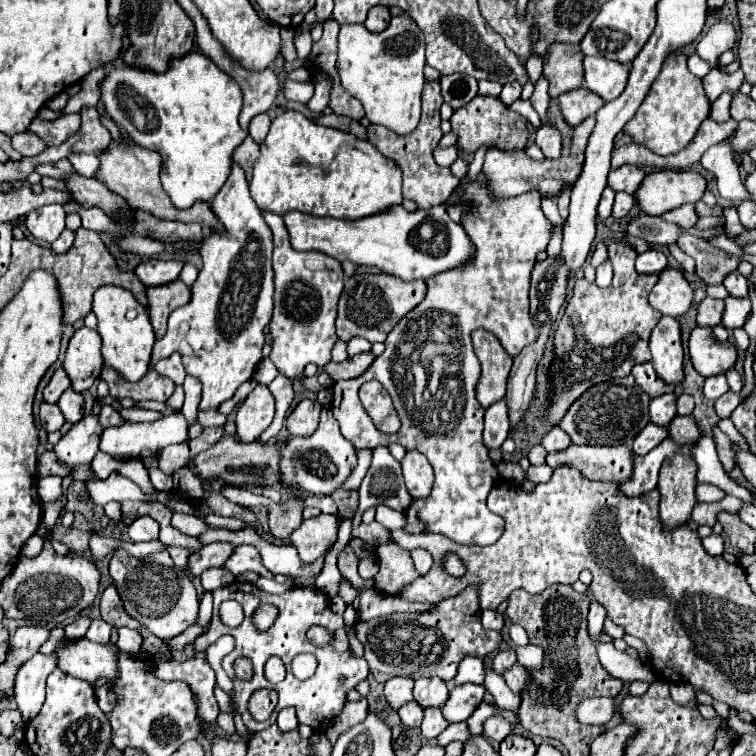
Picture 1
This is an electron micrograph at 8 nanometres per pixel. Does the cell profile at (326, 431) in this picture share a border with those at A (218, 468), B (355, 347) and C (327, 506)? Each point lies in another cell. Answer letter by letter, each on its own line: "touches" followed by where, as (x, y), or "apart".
A: touches (278, 468)
B: apart
C: touches (318, 494)

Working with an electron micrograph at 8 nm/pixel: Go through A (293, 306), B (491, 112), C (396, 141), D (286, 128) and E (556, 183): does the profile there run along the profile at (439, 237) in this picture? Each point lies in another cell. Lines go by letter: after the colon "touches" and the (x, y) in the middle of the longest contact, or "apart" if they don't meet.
A: touches (305, 251)
B: touches (481, 146)
C: touches (442, 202)
D: touches (337, 217)
E: touches (484, 158)

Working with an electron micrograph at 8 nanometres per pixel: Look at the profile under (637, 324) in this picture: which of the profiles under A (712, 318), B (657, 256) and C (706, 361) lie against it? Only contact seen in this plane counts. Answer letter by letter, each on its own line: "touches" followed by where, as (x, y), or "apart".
A: apart
B: touches (638, 271)
C: apart

